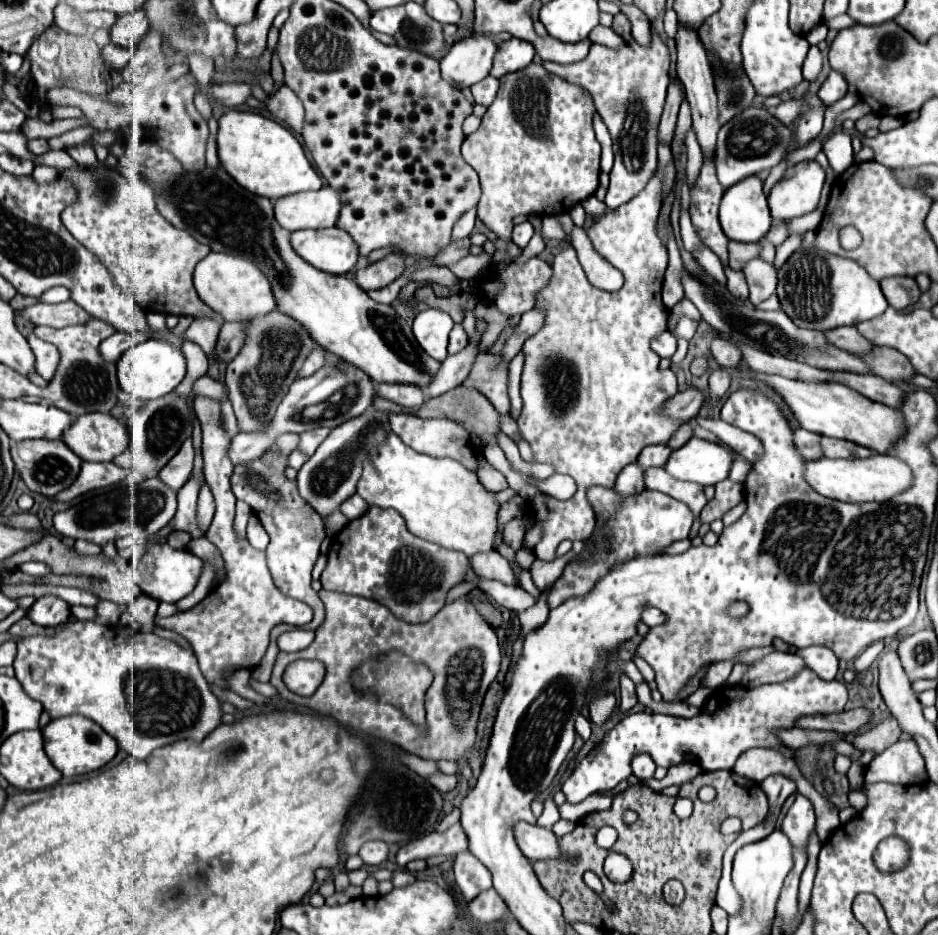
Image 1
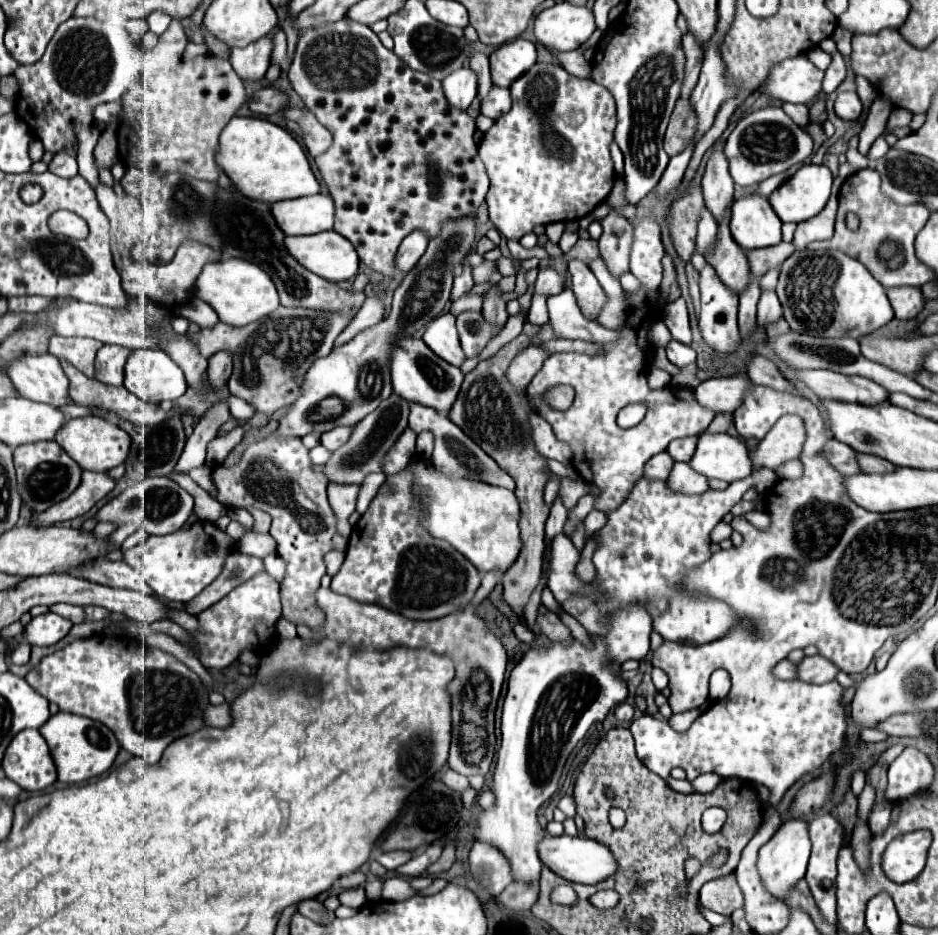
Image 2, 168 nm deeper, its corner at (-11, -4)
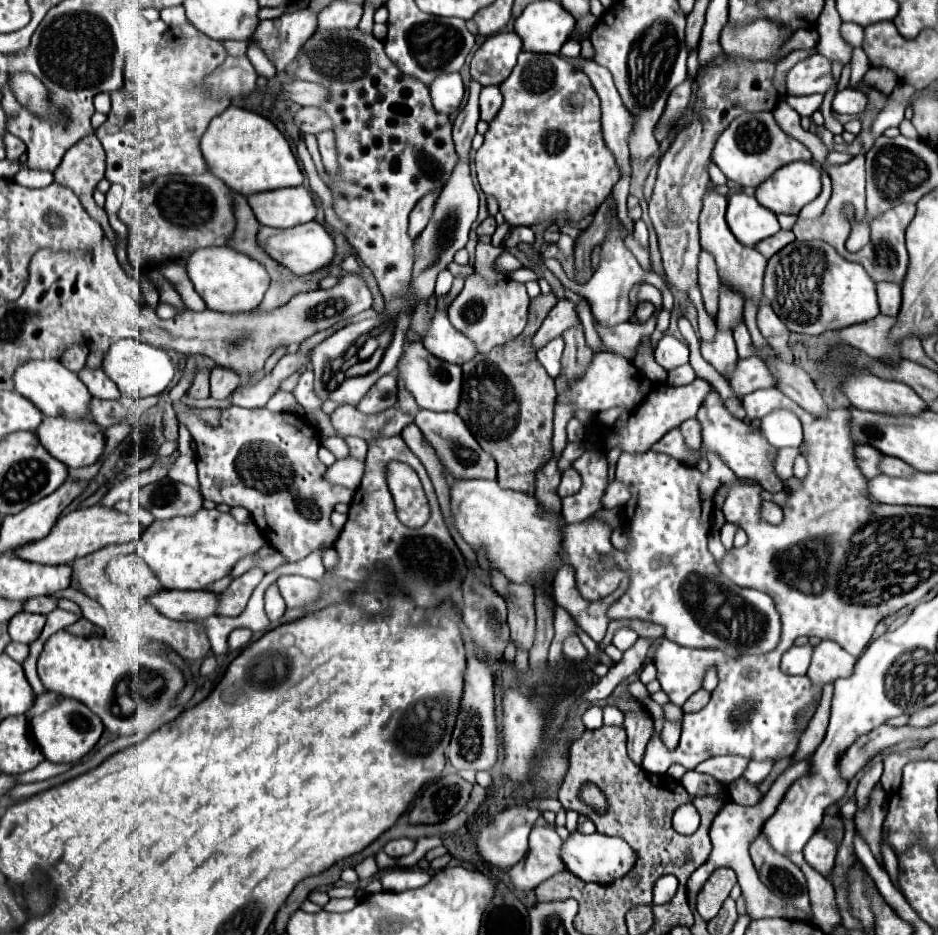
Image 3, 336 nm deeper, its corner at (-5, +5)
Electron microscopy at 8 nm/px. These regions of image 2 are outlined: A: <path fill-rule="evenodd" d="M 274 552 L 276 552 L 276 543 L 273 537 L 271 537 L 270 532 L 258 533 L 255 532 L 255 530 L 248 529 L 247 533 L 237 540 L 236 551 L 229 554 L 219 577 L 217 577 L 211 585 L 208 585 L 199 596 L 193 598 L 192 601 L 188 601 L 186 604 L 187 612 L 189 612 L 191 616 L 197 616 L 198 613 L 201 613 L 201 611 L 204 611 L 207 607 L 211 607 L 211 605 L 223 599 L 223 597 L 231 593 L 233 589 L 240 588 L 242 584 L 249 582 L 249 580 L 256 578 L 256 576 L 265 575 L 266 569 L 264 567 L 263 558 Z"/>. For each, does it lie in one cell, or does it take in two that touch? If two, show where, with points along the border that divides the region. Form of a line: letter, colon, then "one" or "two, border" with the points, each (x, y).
A: two, border (236, 550), (257, 556), (262, 560)

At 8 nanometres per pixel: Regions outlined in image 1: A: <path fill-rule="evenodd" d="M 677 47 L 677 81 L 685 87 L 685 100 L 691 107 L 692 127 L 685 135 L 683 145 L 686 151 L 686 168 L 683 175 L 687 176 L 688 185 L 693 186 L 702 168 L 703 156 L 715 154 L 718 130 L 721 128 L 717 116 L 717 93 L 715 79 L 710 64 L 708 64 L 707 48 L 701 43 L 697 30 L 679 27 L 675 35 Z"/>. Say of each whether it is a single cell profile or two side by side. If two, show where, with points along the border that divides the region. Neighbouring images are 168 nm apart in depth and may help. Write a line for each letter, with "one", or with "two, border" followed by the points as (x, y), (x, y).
A: two, border (692, 127), (697, 142), (704, 154)

